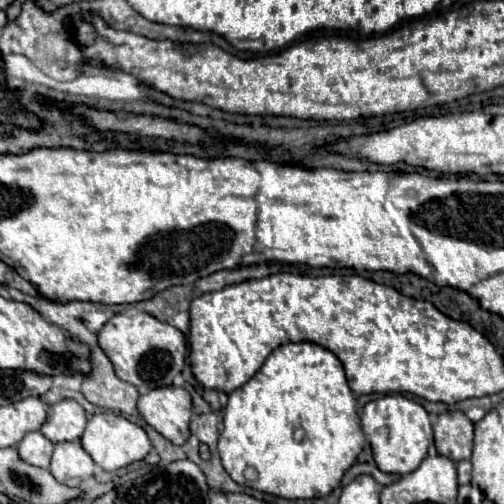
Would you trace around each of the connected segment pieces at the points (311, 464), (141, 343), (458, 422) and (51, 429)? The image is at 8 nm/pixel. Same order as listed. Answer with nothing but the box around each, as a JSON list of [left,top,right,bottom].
[[217,342,365,500],[97,312,187,392],[432,410,474,462],[41,400,87,442]]

